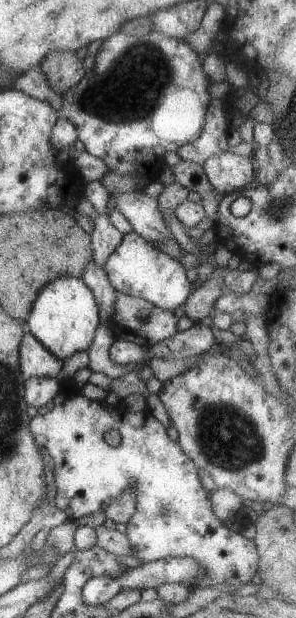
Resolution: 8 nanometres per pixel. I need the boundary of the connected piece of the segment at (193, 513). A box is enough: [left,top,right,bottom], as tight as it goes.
[30,391,259,590]

